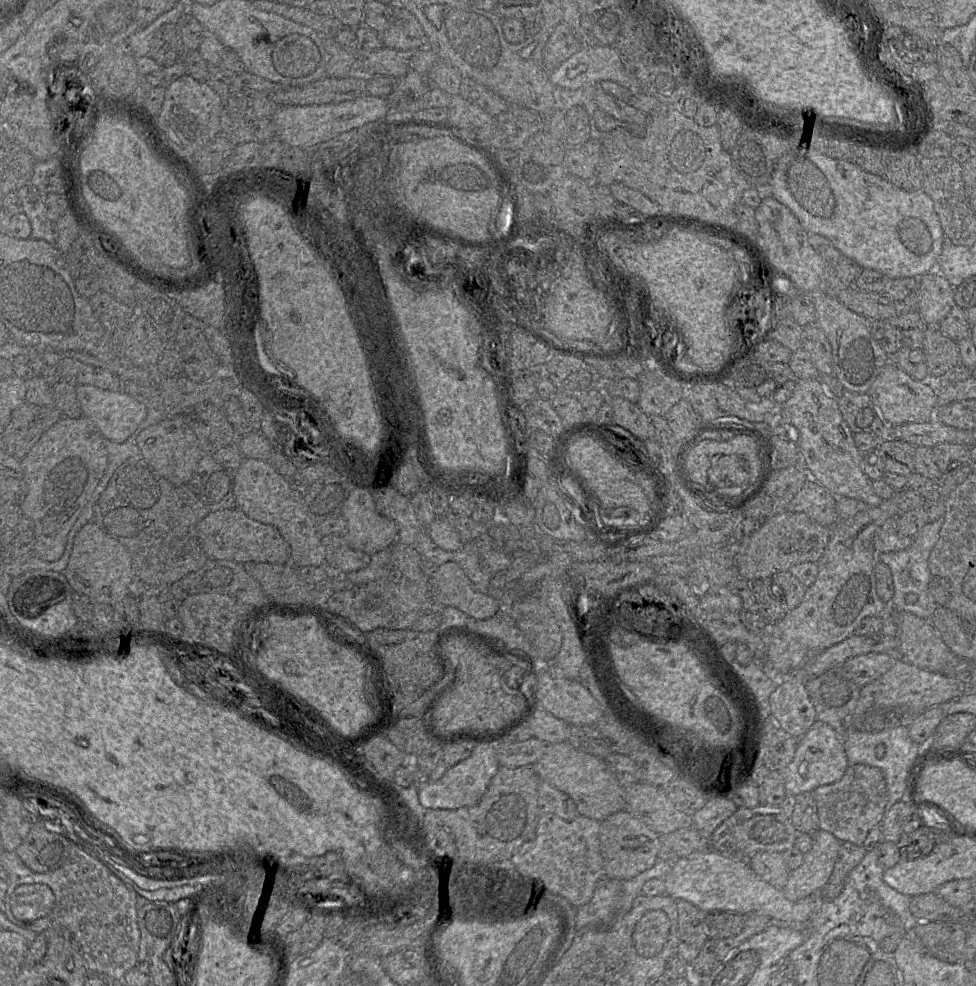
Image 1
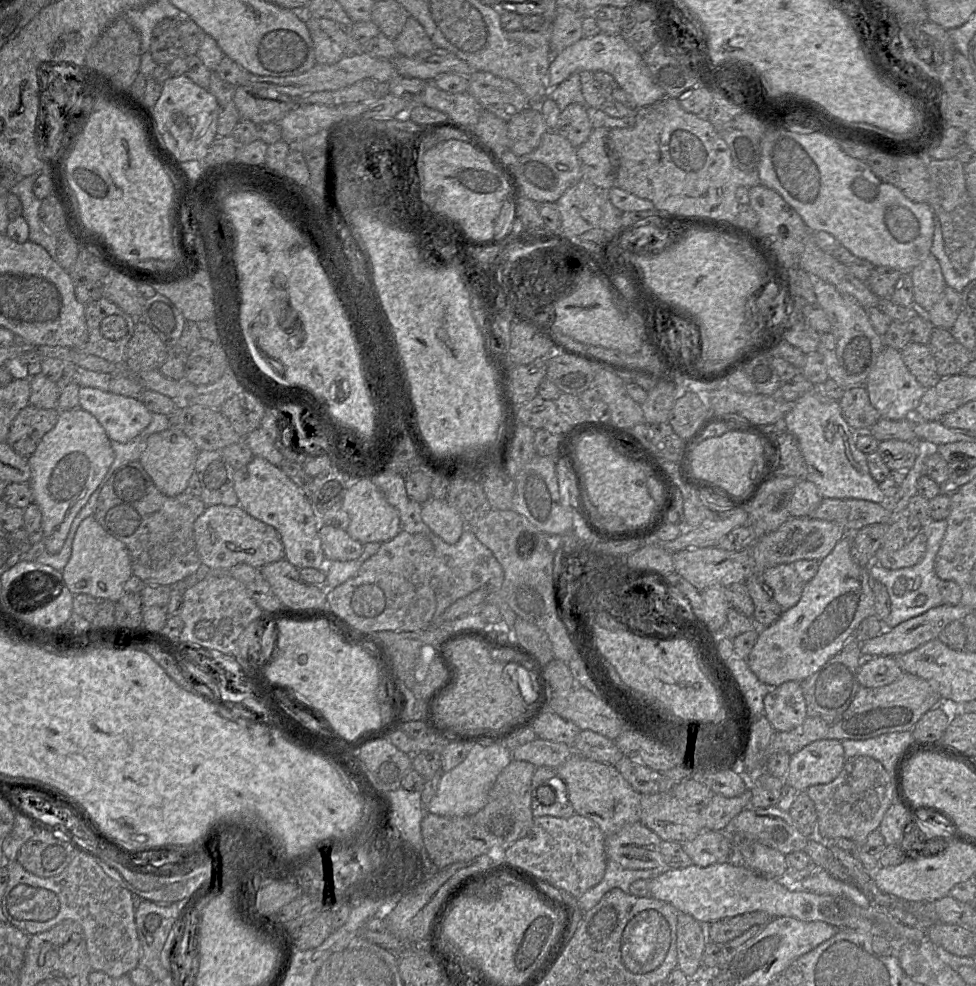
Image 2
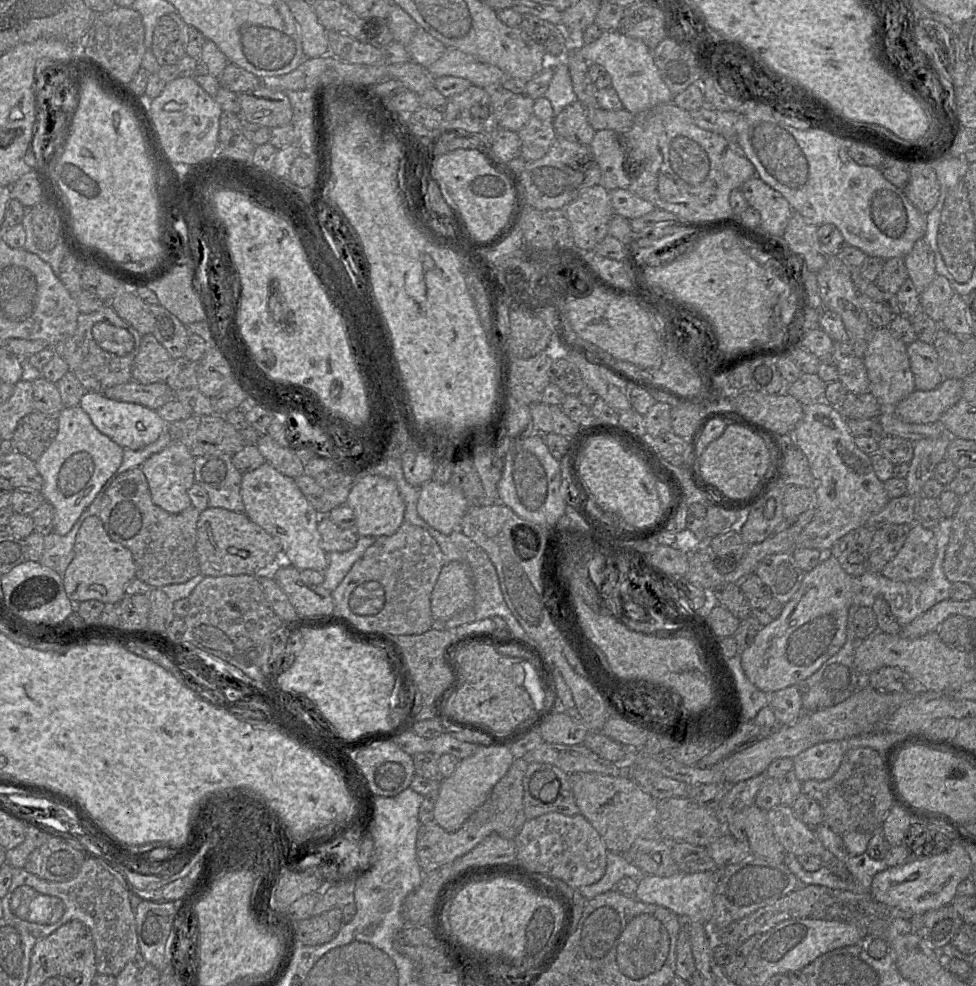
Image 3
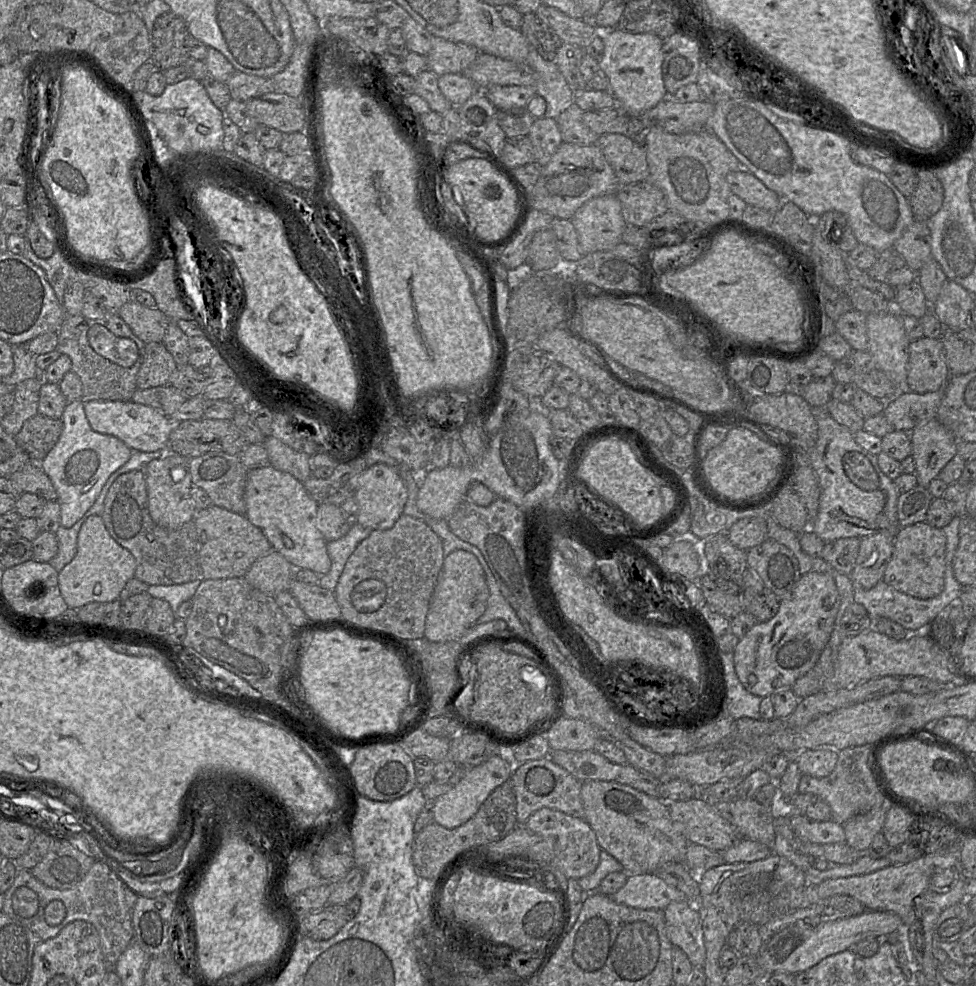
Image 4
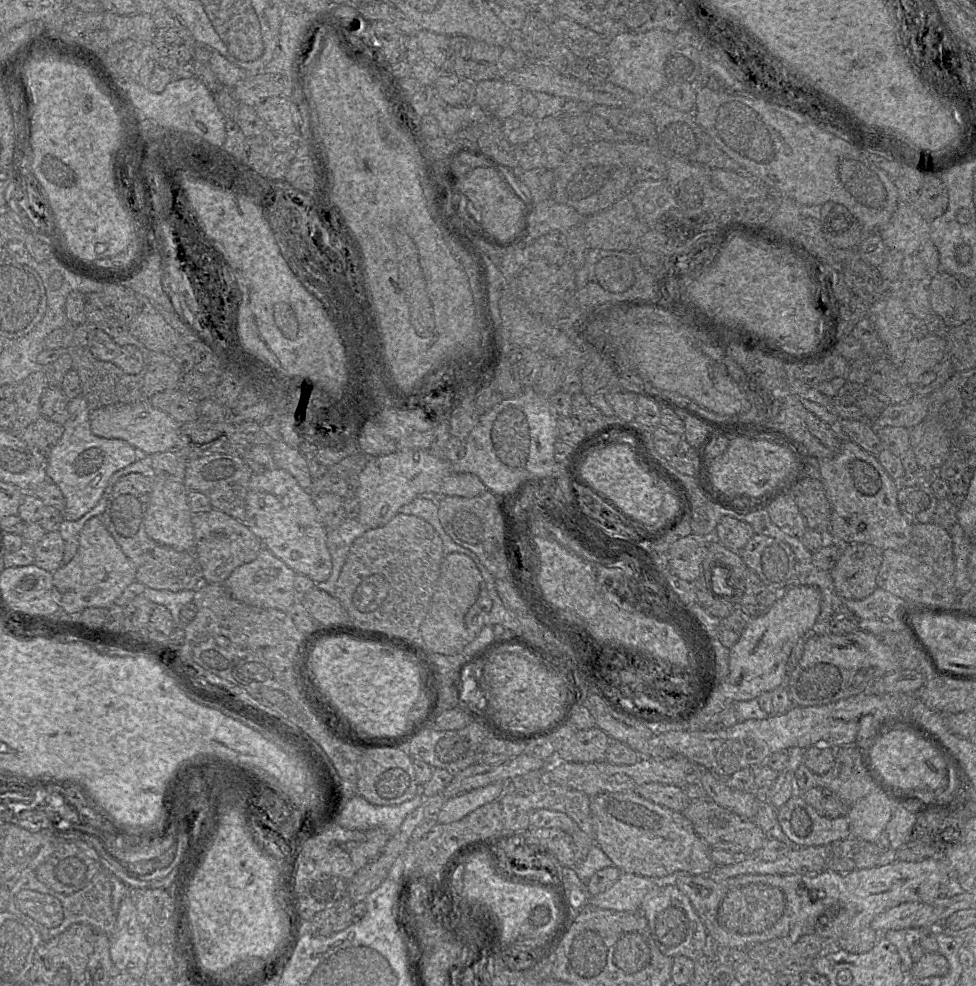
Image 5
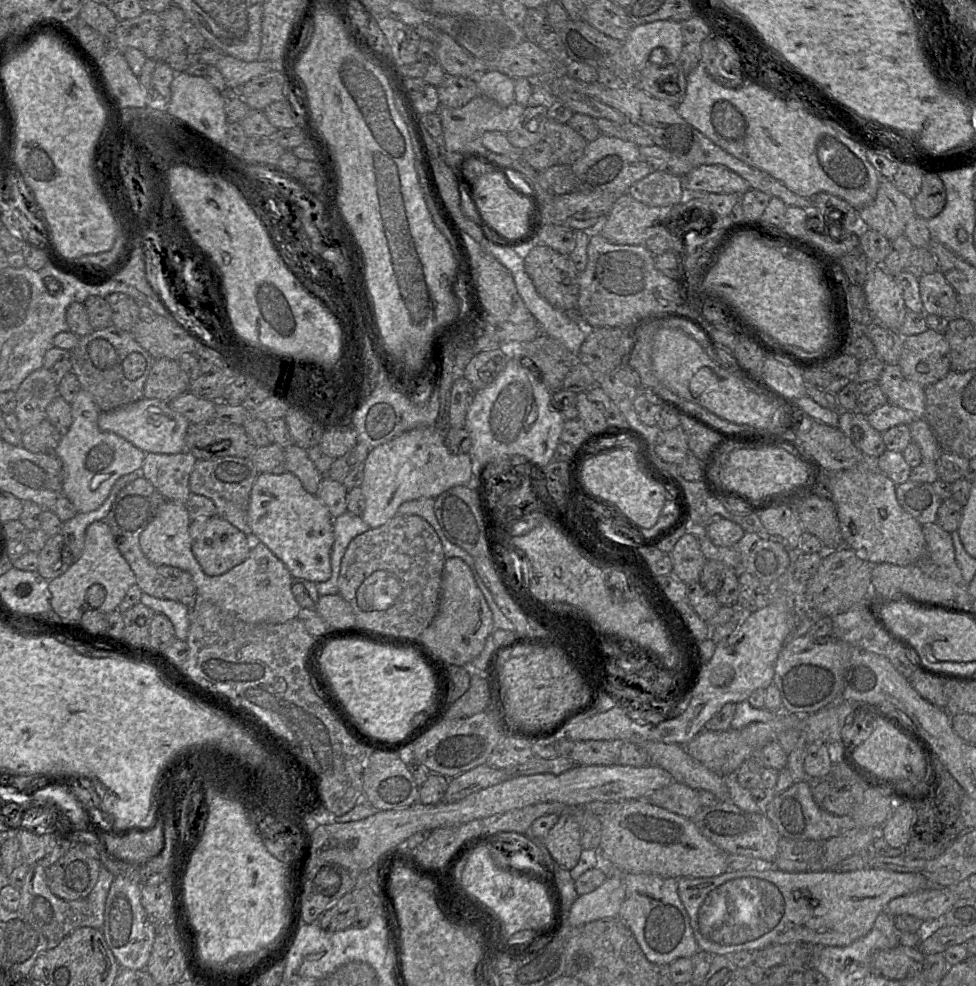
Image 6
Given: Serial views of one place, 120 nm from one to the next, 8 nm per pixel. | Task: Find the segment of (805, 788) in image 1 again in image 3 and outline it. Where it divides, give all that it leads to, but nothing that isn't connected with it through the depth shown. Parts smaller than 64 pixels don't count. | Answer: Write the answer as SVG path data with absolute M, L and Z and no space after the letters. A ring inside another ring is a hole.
M847 741L818 743L792 758L793 771L800 782L829 779L839 769L846 751Z

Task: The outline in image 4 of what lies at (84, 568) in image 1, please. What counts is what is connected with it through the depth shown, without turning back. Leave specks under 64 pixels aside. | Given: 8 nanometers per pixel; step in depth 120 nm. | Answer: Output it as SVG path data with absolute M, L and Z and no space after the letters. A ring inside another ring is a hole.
M91 515L79 530L74 558L58 572L59 590L68 608L72 609L91 602L113 602L119 599L126 583L135 576L135 570L133 555L112 538L101 515Z

